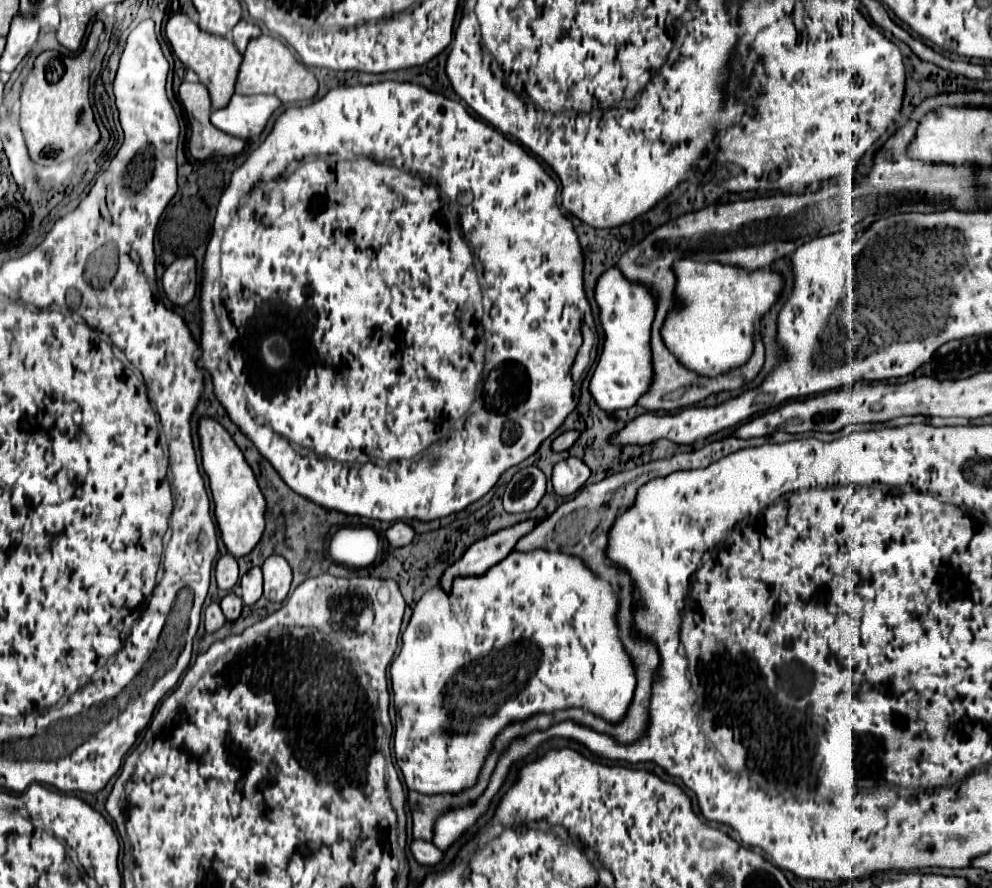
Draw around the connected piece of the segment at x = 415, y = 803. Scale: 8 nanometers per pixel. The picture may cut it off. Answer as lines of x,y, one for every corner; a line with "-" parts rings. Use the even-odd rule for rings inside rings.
480,783
474,785
472,789
468,789
468,793
464,795
422,795
418,791
408,791
408,807
412,813
412,835
414,839
432,839
432,827
436,817
448,809
448,807
456,807
458,803
468,803
472,799
478,797
480,791
486,789
488,783

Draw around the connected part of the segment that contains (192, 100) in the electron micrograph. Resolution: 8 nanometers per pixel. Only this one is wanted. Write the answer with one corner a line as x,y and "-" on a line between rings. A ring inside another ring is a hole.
202,83
180,85
180,99
190,121
190,153
194,159
210,159
214,155
238,155
244,141
232,137
210,123
210,93

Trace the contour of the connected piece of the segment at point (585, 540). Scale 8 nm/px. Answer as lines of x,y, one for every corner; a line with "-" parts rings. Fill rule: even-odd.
726,437
722,441
712,441
706,447
698,449
698,451
690,451
690,453
680,453
674,455
672,459
662,459
662,461
652,461
640,467
634,467
630,471
622,471
616,475
610,475
606,479
602,479
600,483
594,485
586,485
584,489
580,489
576,493
574,499
562,503
548,519
540,521
530,533
526,533
514,547
514,551
534,551
534,549
546,549
546,551
560,551
560,553
568,553
578,557
588,569
592,569
600,579
610,581
610,583
620,583
620,587
628,589
628,585
624,583
624,579
612,571
608,571
610,567
604,565
602,557
604,557
604,547
606,547
606,531
610,529
614,517
620,513
620,509
626,509
634,503
634,495
638,491
640,485
648,483
654,477
666,477
674,471
680,469
698,469
698,467
708,467
714,461
720,461
722,457
744,449
744,447
756,447
756,445
764,445
768,441
768,437
760,437
760,439
736,439
736,437

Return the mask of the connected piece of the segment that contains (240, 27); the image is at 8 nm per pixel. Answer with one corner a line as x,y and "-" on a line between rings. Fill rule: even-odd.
242,19
242,21
238,21
238,25
234,27
232,35
234,35
234,45
236,45
236,49
242,53
242,51
246,49
248,41
250,41
250,39
260,37
260,35
262,35
262,31
260,31
260,27
258,27
258,25
248,23
248,21
244,21
244,19

